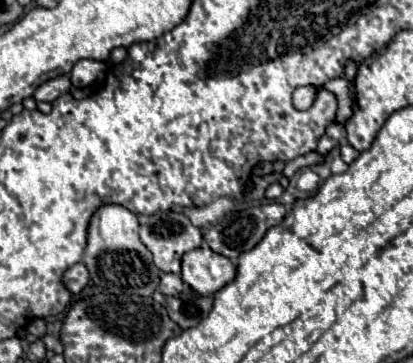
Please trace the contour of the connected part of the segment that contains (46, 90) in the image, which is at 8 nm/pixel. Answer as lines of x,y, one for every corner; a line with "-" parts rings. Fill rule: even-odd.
60,75
60,77
54,77
50,81
46,81
44,85
40,85
34,93
34,99
36,101
48,101
52,103
54,99
58,99
62,93
68,93
70,89
70,79
68,75

